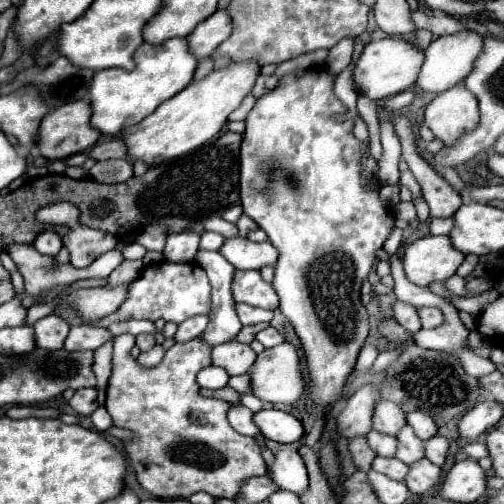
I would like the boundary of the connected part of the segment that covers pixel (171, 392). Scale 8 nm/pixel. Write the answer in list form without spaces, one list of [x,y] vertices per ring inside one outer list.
[[[122,334],[114,338],[114,368],[106,390],[106,410],[114,420],[114,426],[130,430],[136,438],[124,442],[124,450],[138,472],[140,486],[156,498],[190,498],[196,492],[208,492],[216,498],[232,498],[238,494],[244,480],[254,476],[266,476],[268,468],[260,454],[258,444],[250,436],[238,434],[226,420],[228,404],[216,398],[204,398],[198,394],[196,374],[210,366],[212,346],[194,338],[184,344],[174,344],[166,350],[162,362],[154,368],[142,368],[136,358],[130,356],[130,348],[136,338]]]

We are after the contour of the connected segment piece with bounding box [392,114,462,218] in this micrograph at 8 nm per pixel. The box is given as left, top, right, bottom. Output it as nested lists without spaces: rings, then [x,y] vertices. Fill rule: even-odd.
[[[398,114],[398,116],[392,116],[392,122],[394,122],[396,134],[398,134],[400,142],[402,142],[402,158],[410,166],[410,170],[412,170],[414,178],[418,180],[418,184],[422,186],[424,200],[430,206],[430,216],[432,218],[434,216],[438,216],[438,218],[450,218],[450,216],[454,216],[454,212],[462,206],[462,198],[418,154],[418,150],[416,150],[416,134],[414,134],[410,118],[404,116],[404,114]]]

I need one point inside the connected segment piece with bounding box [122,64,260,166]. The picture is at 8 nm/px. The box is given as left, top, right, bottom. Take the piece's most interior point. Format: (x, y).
(191, 118)

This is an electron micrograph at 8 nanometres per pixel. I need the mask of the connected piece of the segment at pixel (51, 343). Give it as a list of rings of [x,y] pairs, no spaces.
[[[50,314],[50,316],[40,318],[34,324],[38,348],[60,350],[64,346],[64,340],[68,336],[68,330],[70,330],[70,326],[64,320],[60,320],[60,316],[56,316],[56,314]]]

